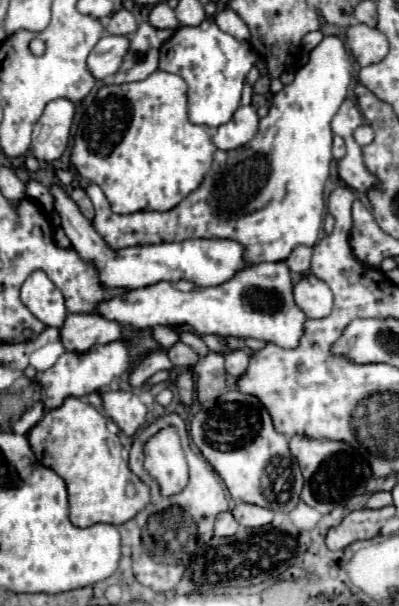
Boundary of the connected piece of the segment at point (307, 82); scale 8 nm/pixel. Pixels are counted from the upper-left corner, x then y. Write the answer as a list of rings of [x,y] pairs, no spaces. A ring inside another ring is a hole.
[[[326,35],[320,41],[320,45],[310,51],[308,63],[298,69],[294,81],[290,85],[284,85],[284,89],[272,97],[268,115],[260,119],[258,135],[240,149],[214,153],[212,169],[202,183],[206,187],[198,187],[170,211],[138,211],[130,215],[118,215],[110,209],[110,203],[104,197],[102,189],[96,183],[90,183],[86,187],[86,193],[96,209],[96,217],[92,221],[94,229],[112,251],[126,249],[126,245],[178,243],[198,237],[232,239],[244,245],[246,263],[284,261],[296,245],[312,247],[318,241],[320,227],[326,215],[322,189],[328,179],[328,169],[332,161],[330,121],[336,115],[342,101],[346,99],[350,81],[352,81],[352,63],[348,59],[344,43],[336,35]]]

